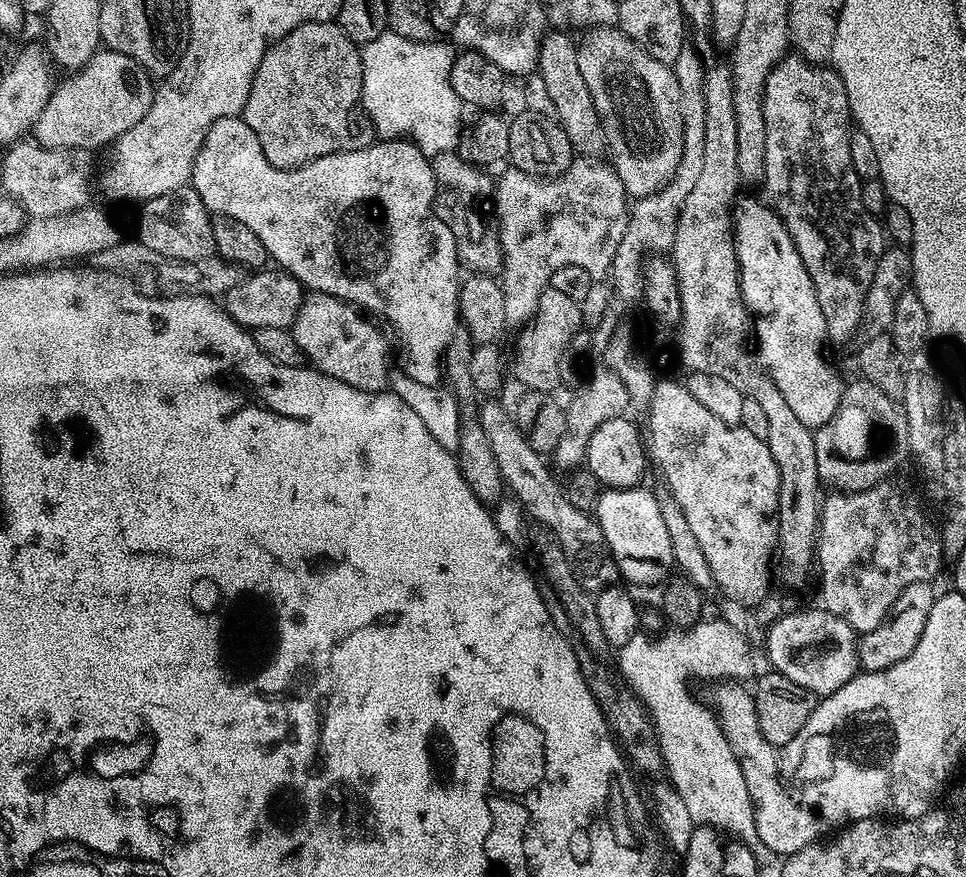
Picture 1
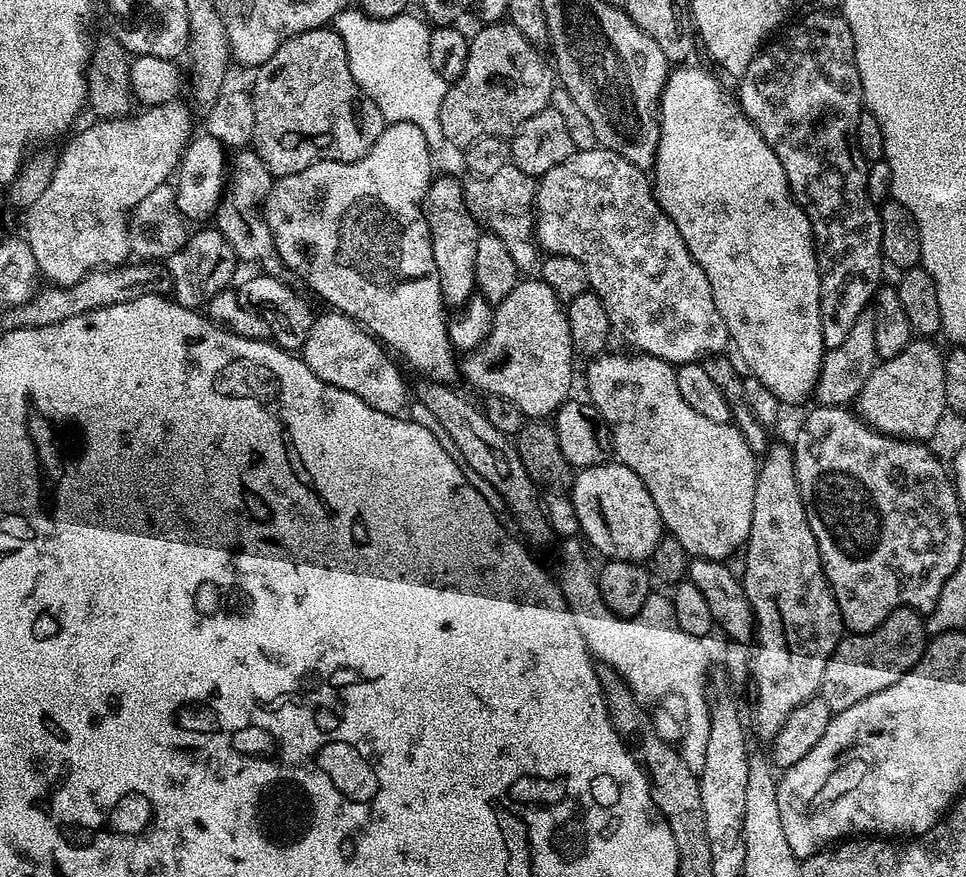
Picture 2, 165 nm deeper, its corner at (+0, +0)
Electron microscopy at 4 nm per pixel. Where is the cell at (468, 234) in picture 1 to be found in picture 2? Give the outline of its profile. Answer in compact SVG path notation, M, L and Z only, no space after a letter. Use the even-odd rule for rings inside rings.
M510 162L495 174L469 175L467 179L463 181L464 201L477 224L491 235L502 238L506 250L510 250L510 258L514 258L514 266L521 274L535 273L542 260L537 241L534 239L537 181L533 177L524 176L522 170L518 170Z

